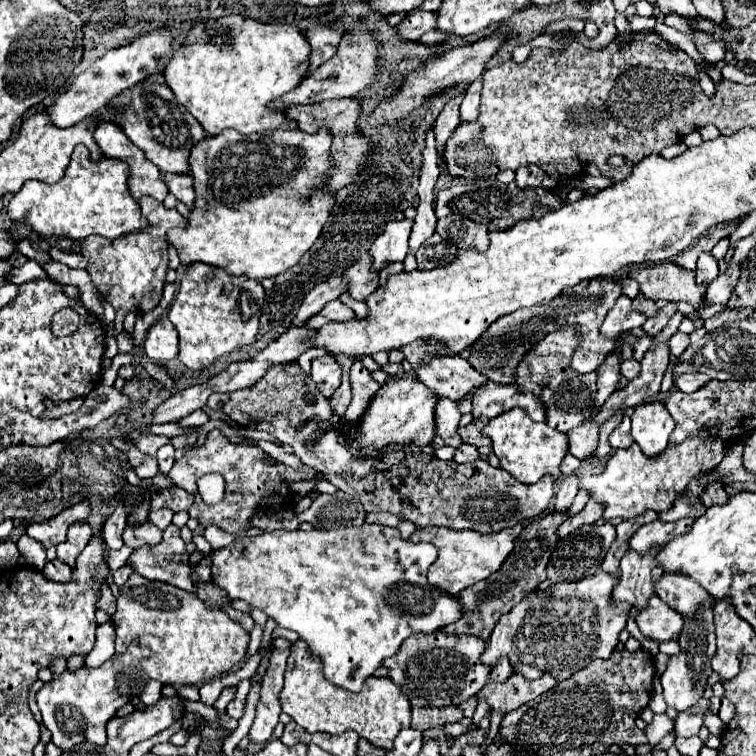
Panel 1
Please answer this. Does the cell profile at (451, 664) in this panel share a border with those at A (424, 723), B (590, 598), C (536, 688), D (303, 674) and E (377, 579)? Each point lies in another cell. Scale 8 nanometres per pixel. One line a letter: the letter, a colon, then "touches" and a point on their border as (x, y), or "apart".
A: touches (435, 707)
B: touches (497, 663)
C: touches (496, 682)
D: touches (400, 690)
E: touches (406, 638)

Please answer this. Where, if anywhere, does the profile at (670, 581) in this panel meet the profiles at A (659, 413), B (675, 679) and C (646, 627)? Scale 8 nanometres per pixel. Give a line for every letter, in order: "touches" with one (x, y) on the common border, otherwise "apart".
A: apart
B: touches (698, 609)
C: touches (669, 606)

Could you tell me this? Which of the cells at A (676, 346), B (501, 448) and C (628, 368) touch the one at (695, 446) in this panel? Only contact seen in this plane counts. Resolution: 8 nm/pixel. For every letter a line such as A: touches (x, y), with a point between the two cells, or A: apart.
A: apart
B: apart
C: apart

